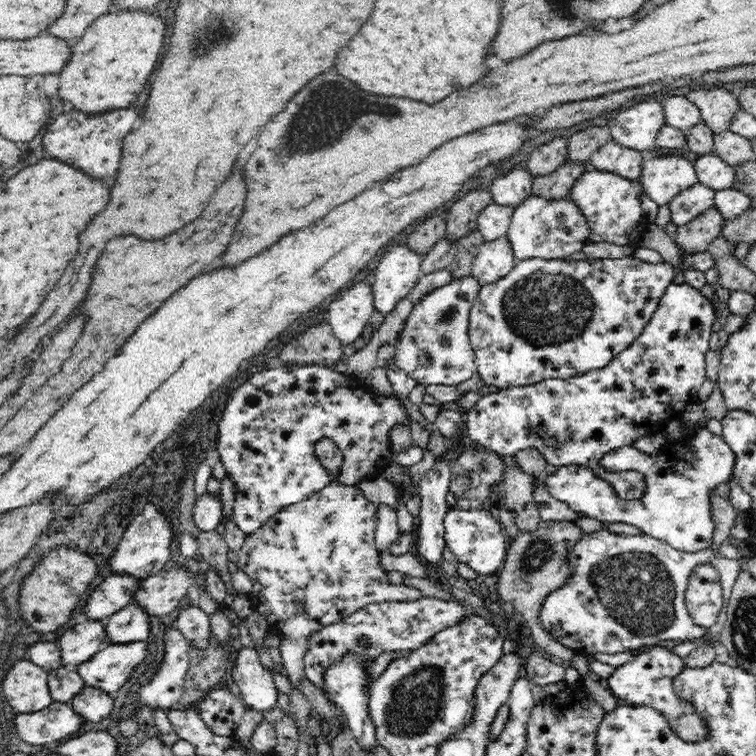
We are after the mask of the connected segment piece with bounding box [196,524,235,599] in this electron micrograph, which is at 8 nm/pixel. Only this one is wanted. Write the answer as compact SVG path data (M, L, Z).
M220 524L216 529L208 532L200 532L196 539L199 554L224 581L229 599L232 599L235 588L233 587L232 575L228 571L230 560L227 554L229 549L224 541L223 525Z

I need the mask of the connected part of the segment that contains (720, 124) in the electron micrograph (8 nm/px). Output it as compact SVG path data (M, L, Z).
M710 87L710 90L692 90L686 97L699 108L702 122L715 134L730 131L732 119L740 110L739 100L732 91Z

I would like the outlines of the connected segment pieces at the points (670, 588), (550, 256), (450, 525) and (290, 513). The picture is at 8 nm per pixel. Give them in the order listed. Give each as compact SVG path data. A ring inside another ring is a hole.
M608 529L585 533L570 548L566 563L572 567L570 578L546 596L538 617L554 641L586 655L639 652L662 640L687 641L705 635L716 638L726 622L728 601L740 568L738 559L721 557L711 547L695 553L679 551L642 532L628 536ZM699 564L714 567L725 586L718 622L708 628L696 625L685 605L690 575Z
M533 195L515 208L506 236L516 260L535 257L544 260L566 259L591 242L589 222L570 198L553 200Z
M492 505L481 510L450 507L443 523L445 544L461 563L467 564L479 574L496 575L498 573L506 556L506 538Z
M330 438L318 440L314 450L322 466L332 475L332 482L310 498L274 513L256 532L247 535L242 547L237 550L237 566L252 580L252 592L248 595L251 608L265 616L270 628L280 633L281 665L298 691L302 691L302 679L305 677L304 656L308 640L321 628L344 620L366 604L415 601L424 597L416 588L388 582L387 571L381 565L380 552L374 543L374 512L378 512L378 503L366 499L358 487L337 482L338 470L344 462L342 450Z

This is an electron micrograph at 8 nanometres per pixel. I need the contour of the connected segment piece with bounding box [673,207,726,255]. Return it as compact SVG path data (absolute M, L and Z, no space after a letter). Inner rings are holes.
M715 207L707 209L688 224L678 225L673 242L690 255L706 252L708 245L719 238L725 222Z

